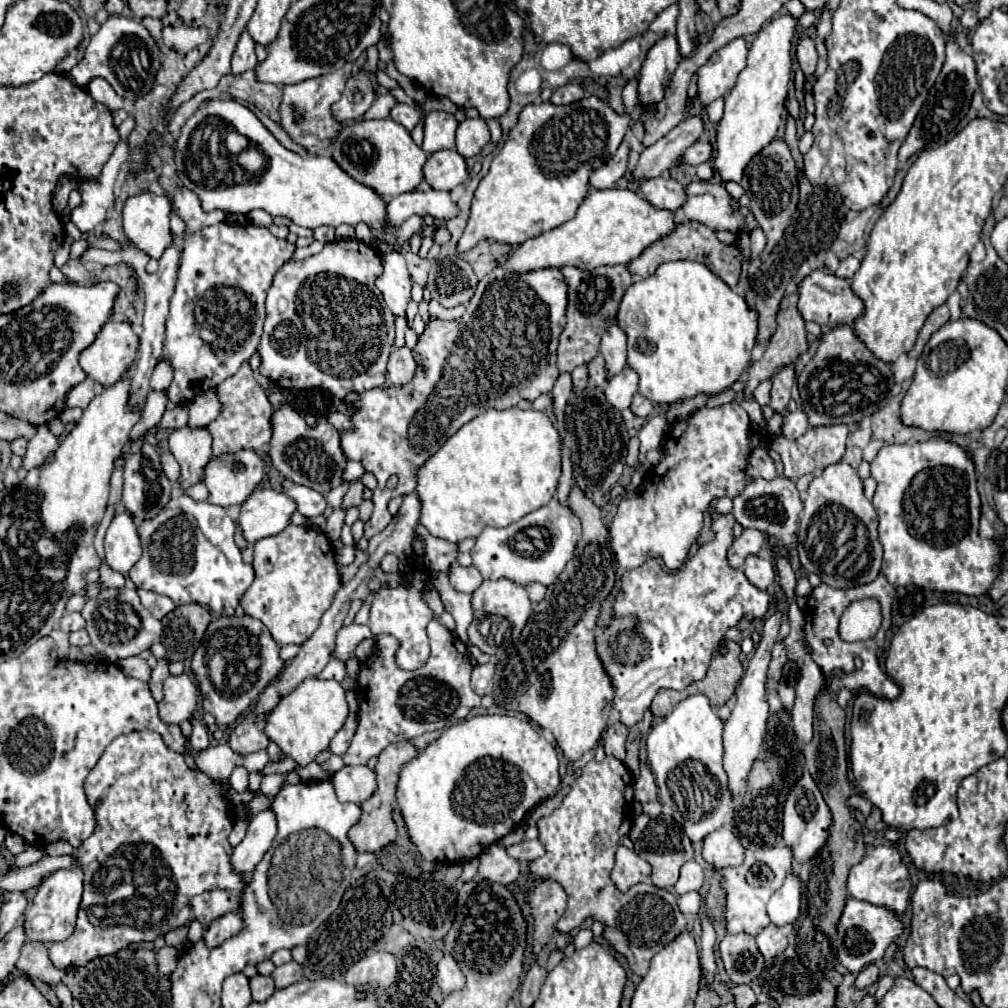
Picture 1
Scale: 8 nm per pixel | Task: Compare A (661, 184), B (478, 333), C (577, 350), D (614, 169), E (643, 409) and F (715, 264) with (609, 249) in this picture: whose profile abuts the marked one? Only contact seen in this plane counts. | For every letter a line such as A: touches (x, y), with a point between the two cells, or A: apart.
A: touches (651, 203)
B: touches (525, 271)
C: touches (593, 268)
D: touches (605, 188)
E: apart
F: touches (652, 243)

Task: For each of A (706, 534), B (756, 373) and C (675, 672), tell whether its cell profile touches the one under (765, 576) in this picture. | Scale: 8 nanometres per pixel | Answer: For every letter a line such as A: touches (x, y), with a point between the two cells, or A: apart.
A: apart
B: apart
C: touches (751, 582)

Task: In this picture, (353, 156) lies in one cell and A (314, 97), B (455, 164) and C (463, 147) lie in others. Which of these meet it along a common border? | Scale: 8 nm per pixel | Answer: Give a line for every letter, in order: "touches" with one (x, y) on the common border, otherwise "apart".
A: touches (334, 137)
B: touches (422, 167)
C: apart

